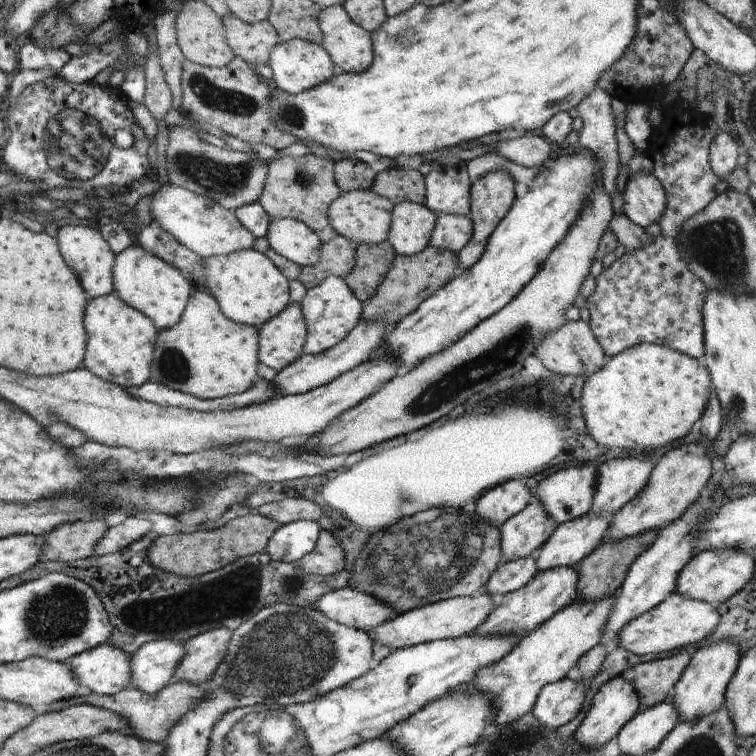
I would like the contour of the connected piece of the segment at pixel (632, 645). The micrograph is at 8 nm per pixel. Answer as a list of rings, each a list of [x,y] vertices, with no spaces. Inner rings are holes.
[[[678,592],[670,593],[658,606],[640,614],[638,618],[630,620],[622,626],[618,634],[618,646],[636,656],[650,656],[650,654],[672,654],[683,650],[684,646],[698,644],[706,636],[710,636],[716,626],[720,624],[720,614],[710,603],[680,596]]]

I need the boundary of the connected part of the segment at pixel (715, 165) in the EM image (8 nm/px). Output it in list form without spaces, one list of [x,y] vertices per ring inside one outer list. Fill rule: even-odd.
[[[720,132],[709,149],[709,166],[712,173],[721,180],[727,177],[738,167],[737,157],[741,151],[739,146],[727,133]]]

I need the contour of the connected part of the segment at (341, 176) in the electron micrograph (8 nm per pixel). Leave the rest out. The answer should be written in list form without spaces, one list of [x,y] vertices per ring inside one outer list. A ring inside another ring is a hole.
[[[349,156],[333,163],[336,184],[343,191],[371,190],[377,173],[359,159]]]

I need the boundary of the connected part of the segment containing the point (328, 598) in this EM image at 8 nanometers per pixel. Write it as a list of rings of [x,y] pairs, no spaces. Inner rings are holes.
[[[350,587],[326,592],[320,596],[314,608],[334,622],[366,633],[400,614],[372,594],[366,596],[366,592],[358,592]]]

